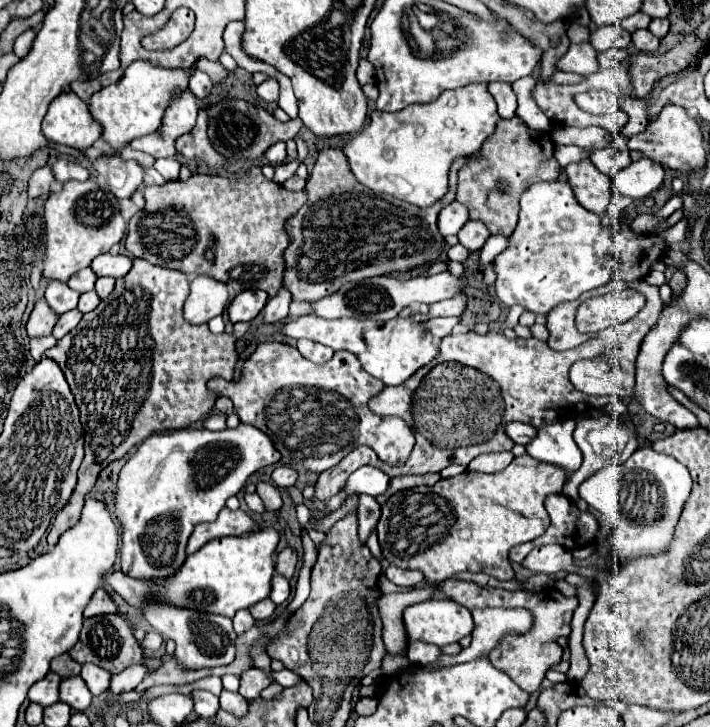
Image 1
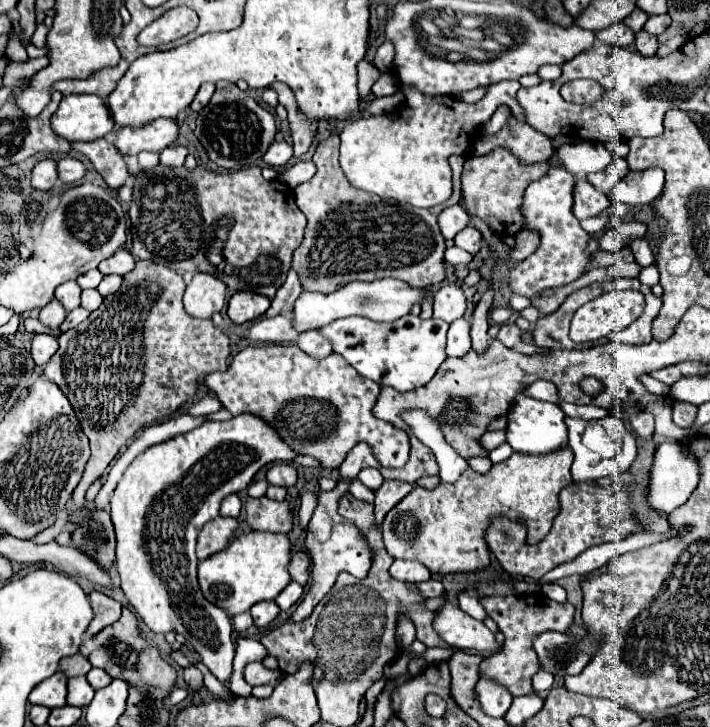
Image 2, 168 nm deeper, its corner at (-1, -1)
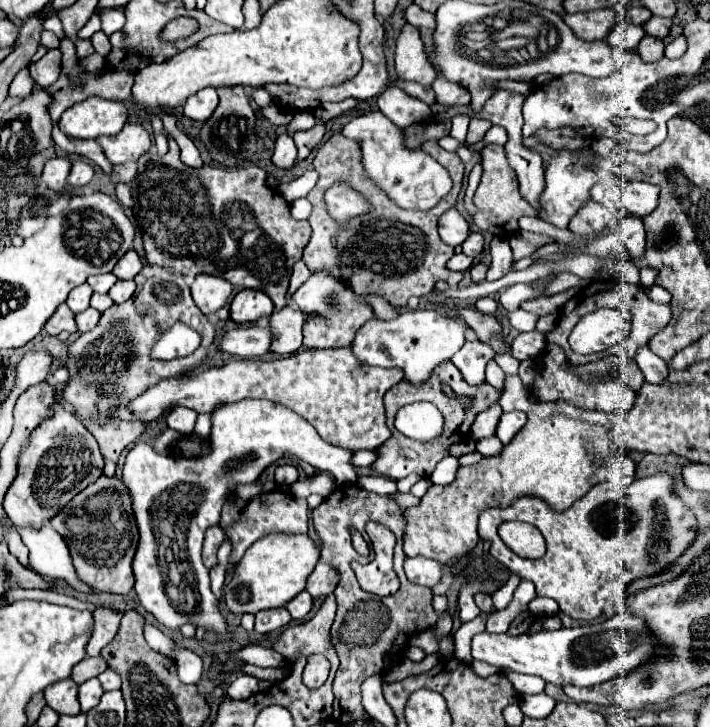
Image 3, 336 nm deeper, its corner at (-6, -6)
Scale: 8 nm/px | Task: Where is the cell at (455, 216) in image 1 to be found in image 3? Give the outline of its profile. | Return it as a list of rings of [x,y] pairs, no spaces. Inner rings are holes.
[[[450,209],[440,217],[438,233],[440,233],[444,243],[448,243],[452,247],[458,247],[470,235],[470,227],[468,227],[466,219],[456,209]]]

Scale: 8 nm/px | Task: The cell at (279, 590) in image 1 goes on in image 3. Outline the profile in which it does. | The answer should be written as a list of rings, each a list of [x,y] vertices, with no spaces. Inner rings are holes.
[[[302,591],[300,595],[296,595],[296,597],[286,605],[286,609],[290,611],[292,619],[302,619],[302,617],[306,617],[306,615],[310,613],[312,603],[314,603],[312,595],[310,595],[308,591]]]

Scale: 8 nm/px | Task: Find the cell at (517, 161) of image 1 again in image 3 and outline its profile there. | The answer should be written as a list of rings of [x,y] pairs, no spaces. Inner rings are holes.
[[[484,145],[480,151],[482,155],[482,181],[474,193],[474,205],[476,213],[472,215],[476,227],[480,231],[490,231],[496,237],[512,237],[518,233],[518,219],[524,215],[534,217],[536,211],[524,203],[524,199],[518,193],[518,179],[512,167],[508,165],[508,159],[504,155],[504,147],[500,145]]]

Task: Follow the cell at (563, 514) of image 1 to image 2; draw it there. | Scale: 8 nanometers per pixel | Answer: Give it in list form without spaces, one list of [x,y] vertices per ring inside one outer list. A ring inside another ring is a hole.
[[[593,482],[571,484],[561,490],[559,494],[561,510],[553,520],[549,534],[539,544],[527,544],[527,529],[524,524],[511,522],[509,518],[493,518],[487,530],[487,544],[491,552],[501,562],[503,570],[511,576],[527,576],[527,578],[541,578],[555,566],[573,560],[587,548],[595,544],[617,542],[637,530],[637,524],[631,520],[631,510],[627,506],[627,494],[621,484],[613,484],[609,488],[599,488]]]

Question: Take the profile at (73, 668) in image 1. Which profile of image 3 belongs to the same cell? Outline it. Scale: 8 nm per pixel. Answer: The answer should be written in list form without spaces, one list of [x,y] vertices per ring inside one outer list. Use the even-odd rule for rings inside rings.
[[[100,655],[98,657],[86,657],[72,669],[72,679],[74,679],[74,683],[82,685],[84,681],[88,681],[92,677],[98,677],[106,669],[108,669],[108,663]]]

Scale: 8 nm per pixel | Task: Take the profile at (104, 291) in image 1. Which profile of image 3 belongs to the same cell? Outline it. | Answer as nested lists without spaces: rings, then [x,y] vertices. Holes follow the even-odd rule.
[[[118,281],[118,283],[108,291],[108,295],[112,297],[114,303],[124,303],[124,301],[128,301],[134,293],[136,293],[136,283],[134,283],[134,281]]]

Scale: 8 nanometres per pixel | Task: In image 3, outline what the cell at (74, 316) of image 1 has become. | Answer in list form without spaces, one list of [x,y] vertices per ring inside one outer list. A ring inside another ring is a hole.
[[[88,307],[86,311],[76,315],[76,323],[78,323],[78,331],[80,333],[86,333],[86,331],[94,329],[98,321],[100,321],[100,311],[96,311],[94,307]]]

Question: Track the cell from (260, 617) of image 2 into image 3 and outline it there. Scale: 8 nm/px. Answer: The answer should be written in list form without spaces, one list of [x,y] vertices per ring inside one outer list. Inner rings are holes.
[[[284,607],[264,609],[264,611],[256,613],[256,627],[254,627],[254,631],[256,633],[270,633],[270,631],[276,631],[276,629],[288,625],[290,621],[292,621],[292,617],[290,617],[290,613]]]

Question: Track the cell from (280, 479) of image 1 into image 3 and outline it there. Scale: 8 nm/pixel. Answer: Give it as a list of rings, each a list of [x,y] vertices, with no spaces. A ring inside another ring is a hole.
[[[290,463],[280,465],[280,467],[276,469],[276,483],[280,483],[280,485],[292,485],[298,477],[300,477],[298,467],[294,467],[294,465],[290,465]]]

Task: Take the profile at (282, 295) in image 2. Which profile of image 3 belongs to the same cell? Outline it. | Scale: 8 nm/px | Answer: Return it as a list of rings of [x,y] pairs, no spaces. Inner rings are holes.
[[[298,261],[298,263],[294,265],[294,271],[292,271],[292,277],[290,277],[290,289],[288,289],[288,293],[294,293],[296,287],[300,287],[310,275],[312,275],[310,269],[308,269],[302,261]]]

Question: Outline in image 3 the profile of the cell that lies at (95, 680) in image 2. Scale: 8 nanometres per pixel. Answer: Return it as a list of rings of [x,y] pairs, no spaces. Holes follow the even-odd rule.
[[[106,669],[100,677],[100,683],[104,687],[104,691],[112,691],[112,689],[120,689],[120,675],[112,669]]]

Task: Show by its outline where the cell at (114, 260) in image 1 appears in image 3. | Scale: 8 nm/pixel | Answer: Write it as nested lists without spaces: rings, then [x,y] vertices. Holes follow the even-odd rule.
[[[130,249],[118,263],[116,263],[116,267],[114,267],[114,275],[118,277],[118,279],[134,279],[138,273],[140,273],[140,269],[144,267],[144,261],[140,259],[140,255],[134,251],[134,249]]]

